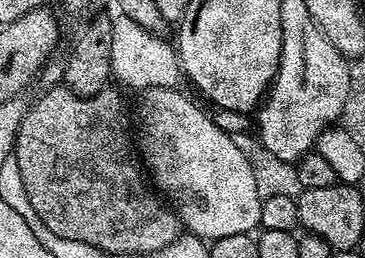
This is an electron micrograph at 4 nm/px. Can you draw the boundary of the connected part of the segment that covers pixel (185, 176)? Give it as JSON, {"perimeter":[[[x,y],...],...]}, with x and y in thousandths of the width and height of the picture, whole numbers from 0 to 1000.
{"perimeter":[[[408,349],[384,415],[378,585],[414,705],[455,771],[460,752],[458,783],[490,833],[496,868],[512,891],[518,880],[540,926],[578,934],[641,919],[641,903],[699,899],[712,880],[718,748],[701,713],[693,620],[663,593],[644,539],[586,484],[567,426],[559,434],[482,349]]]}

